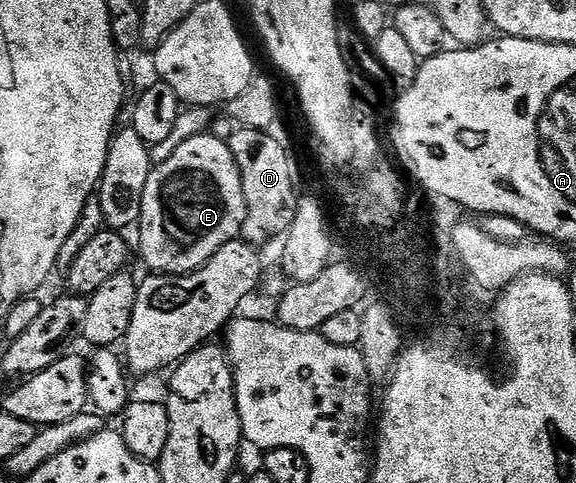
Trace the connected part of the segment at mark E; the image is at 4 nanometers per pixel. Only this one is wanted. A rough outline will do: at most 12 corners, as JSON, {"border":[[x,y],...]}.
{"border":[[185,140],[143,191],[141,256],[197,272],[241,236],[228,143]]}

